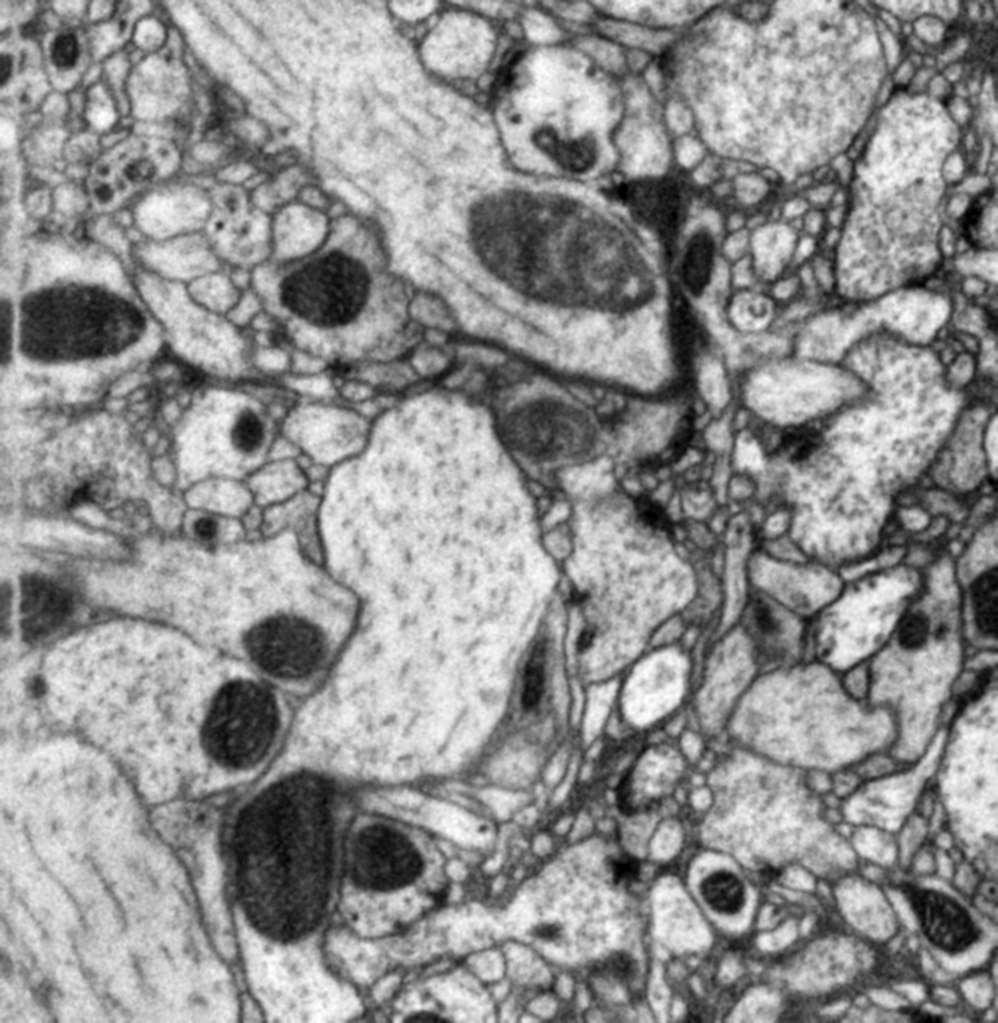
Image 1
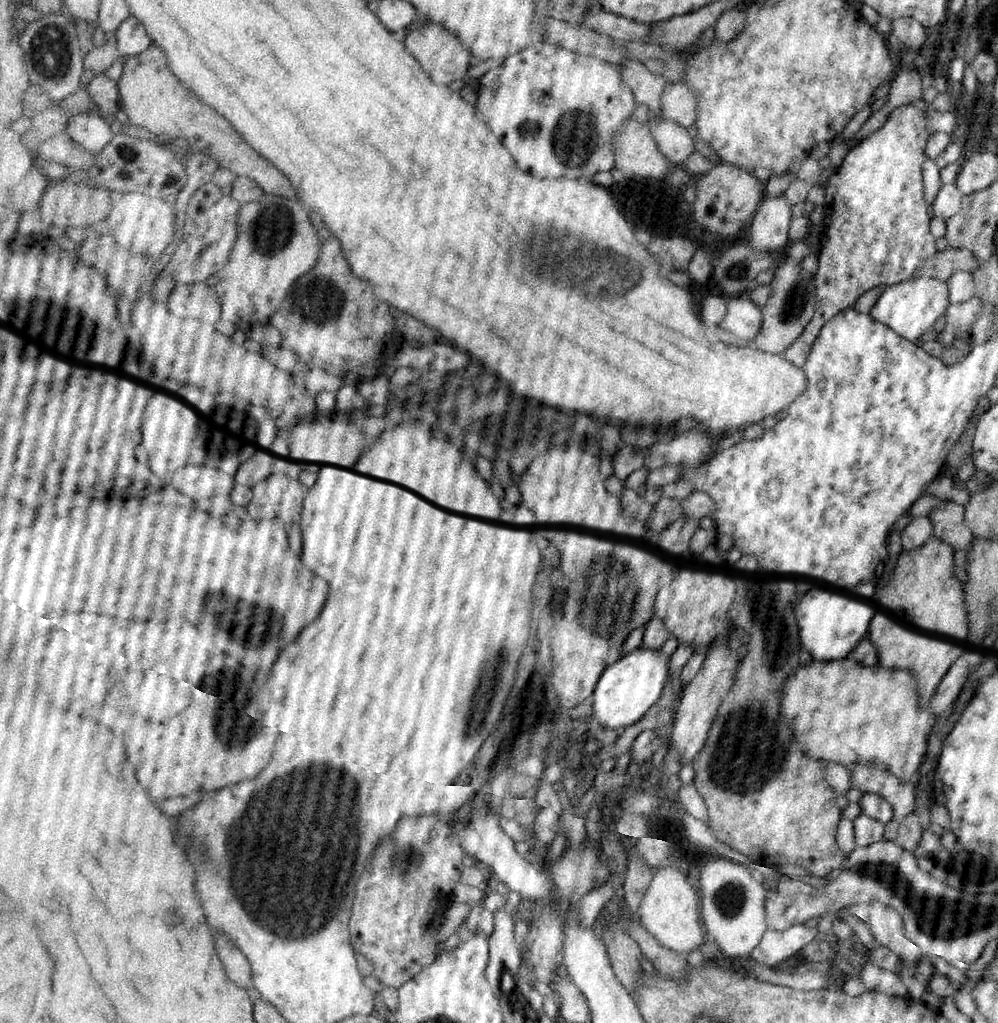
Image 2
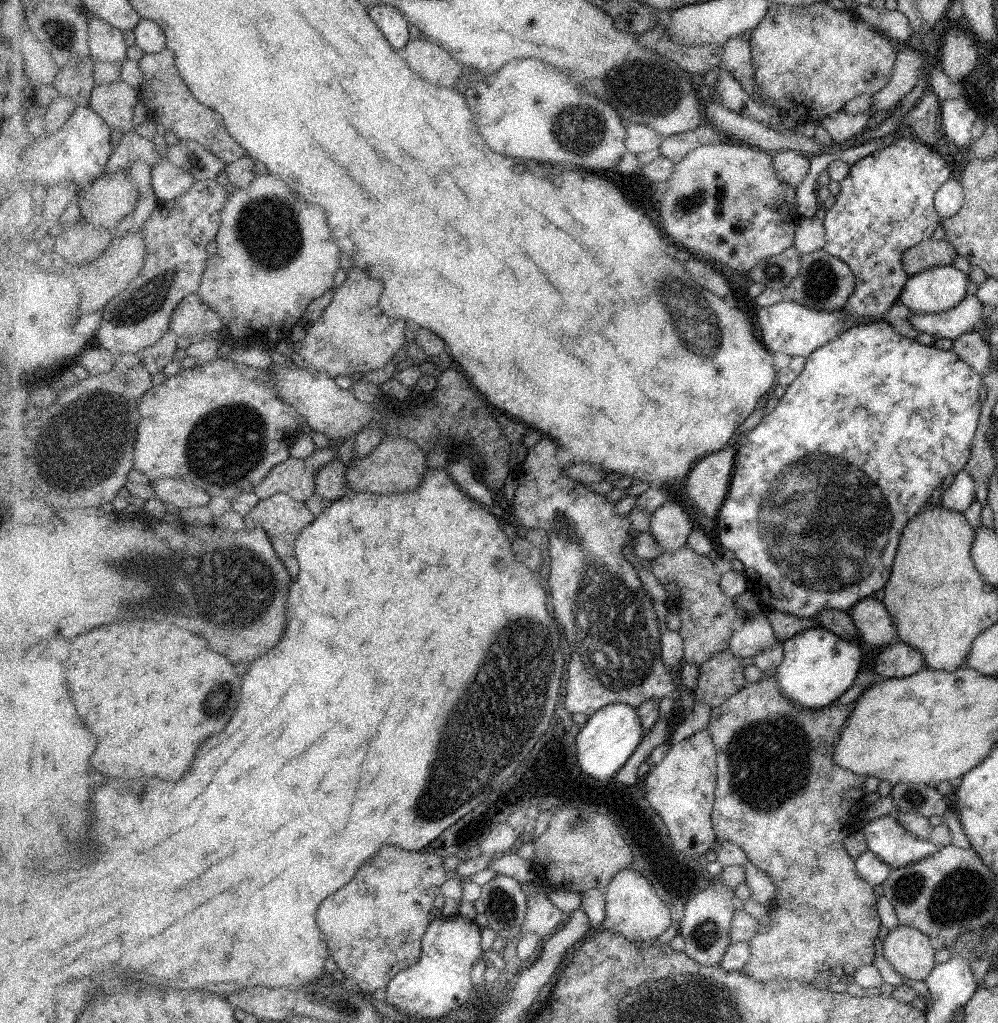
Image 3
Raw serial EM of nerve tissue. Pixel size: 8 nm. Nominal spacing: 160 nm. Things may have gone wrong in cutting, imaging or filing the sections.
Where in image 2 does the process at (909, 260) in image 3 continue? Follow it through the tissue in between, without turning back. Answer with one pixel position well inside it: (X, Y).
(946, 263)

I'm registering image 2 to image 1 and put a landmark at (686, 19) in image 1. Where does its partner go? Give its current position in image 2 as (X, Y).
(674, 17)

